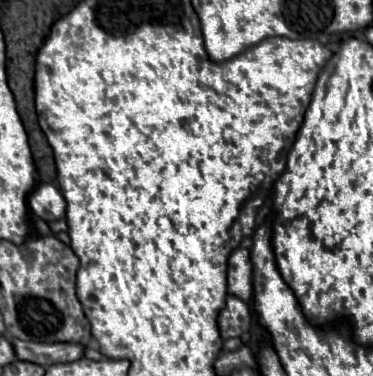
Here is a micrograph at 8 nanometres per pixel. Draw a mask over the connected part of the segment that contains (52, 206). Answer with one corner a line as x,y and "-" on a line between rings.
40,184
28,194
28,206
34,216
52,222
66,214
66,200
54,184

